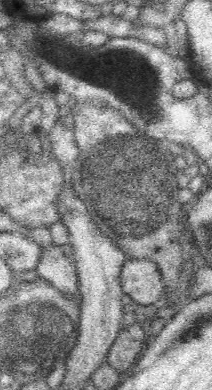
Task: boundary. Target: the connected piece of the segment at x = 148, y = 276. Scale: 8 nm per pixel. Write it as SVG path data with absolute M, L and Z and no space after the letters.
M128 258L123 262L120 273L123 293L128 295L139 310L153 309L165 290L165 281L157 264L151 259Z

